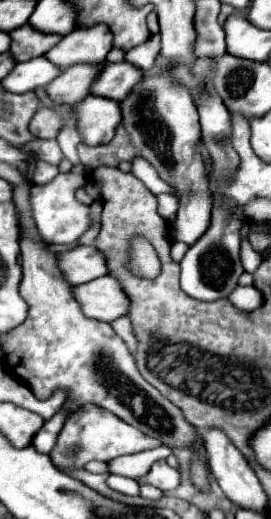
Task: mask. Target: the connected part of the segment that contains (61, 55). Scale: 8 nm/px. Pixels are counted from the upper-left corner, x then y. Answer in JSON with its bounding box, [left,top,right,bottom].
[45,25,113,71]

